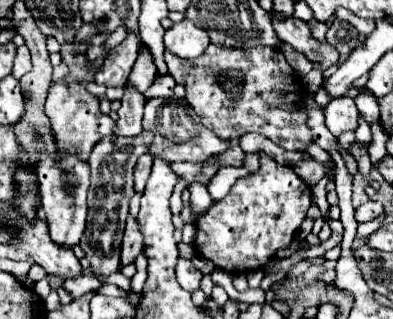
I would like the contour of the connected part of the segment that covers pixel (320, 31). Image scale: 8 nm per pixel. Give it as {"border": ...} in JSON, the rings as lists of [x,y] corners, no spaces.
{"border":[[[309,20],[307,24],[309,24],[309,28],[311,28],[311,36],[313,36],[315,40],[319,40],[319,42],[325,42],[327,26],[325,26],[323,22],[319,22],[319,20]]]}

